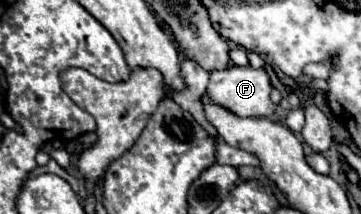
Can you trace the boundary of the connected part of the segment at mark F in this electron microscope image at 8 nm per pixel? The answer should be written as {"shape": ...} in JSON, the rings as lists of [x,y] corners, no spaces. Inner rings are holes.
{"shape":[[[233,65],[229,69],[211,73],[211,79],[209,79],[209,85],[207,85],[207,97],[213,105],[223,107],[237,117],[269,117],[275,111],[275,105],[269,99],[271,89],[273,87],[271,87],[267,69]]]}

